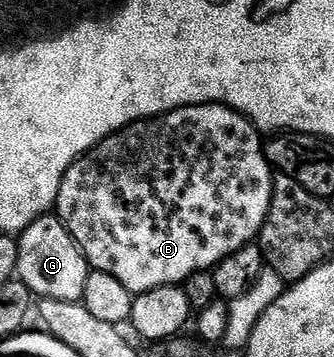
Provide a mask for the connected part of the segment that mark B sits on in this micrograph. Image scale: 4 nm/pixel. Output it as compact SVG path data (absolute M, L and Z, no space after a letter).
M222 104L182 106L157 118L133 122L124 130L110 134L104 142L98 142L88 154L83 155L67 169L55 201L57 216L62 219L64 226L74 236L75 243L87 257L88 267L117 276L117 280L121 280L132 294L144 294L153 288L186 283L187 279L195 274L214 271L230 254L252 245L258 239L263 225L267 223L267 213L271 207L273 167L267 160L264 139L259 138L262 138L261 131L252 124L246 114Z

